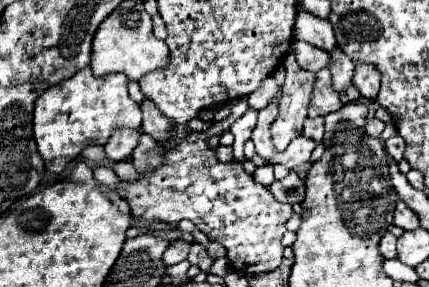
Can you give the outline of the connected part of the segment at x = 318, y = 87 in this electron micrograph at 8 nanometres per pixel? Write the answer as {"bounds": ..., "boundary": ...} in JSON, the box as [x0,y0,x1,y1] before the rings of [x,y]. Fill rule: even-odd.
{"bounds":[308,70,342,118],"boundary":[[[320,70],[316,74],[316,84],[314,84],[314,94],[310,100],[310,108],[308,108],[308,118],[316,118],[316,116],[326,116],[330,112],[340,110],[342,102],[340,96],[334,92],[332,84],[330,84],[330,70]]]}

